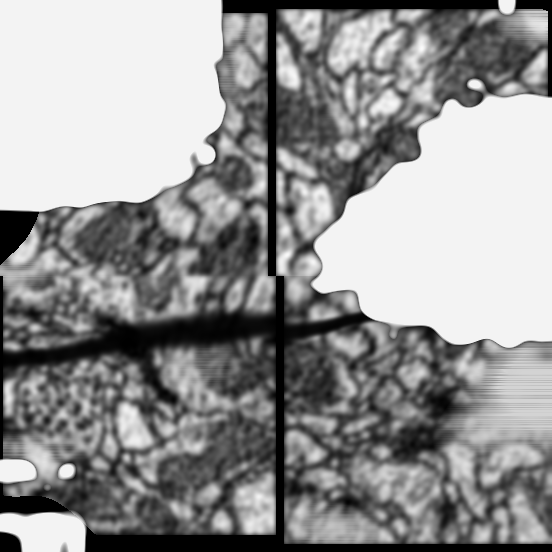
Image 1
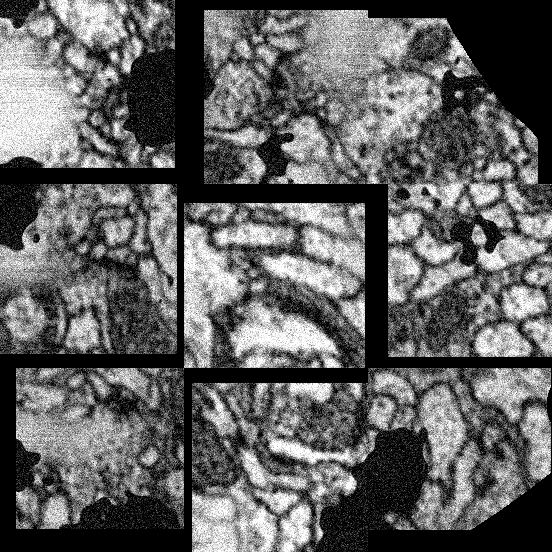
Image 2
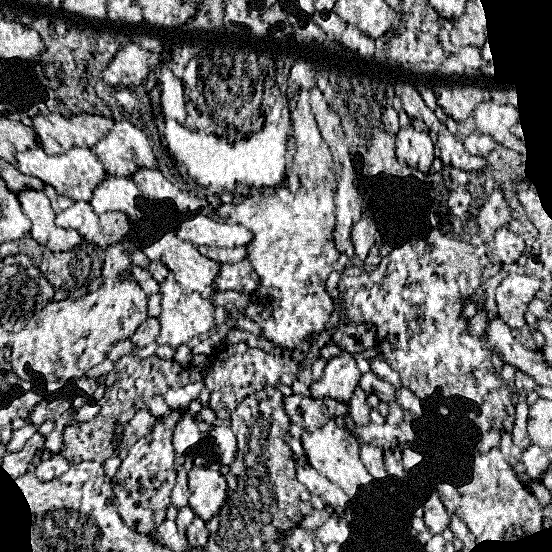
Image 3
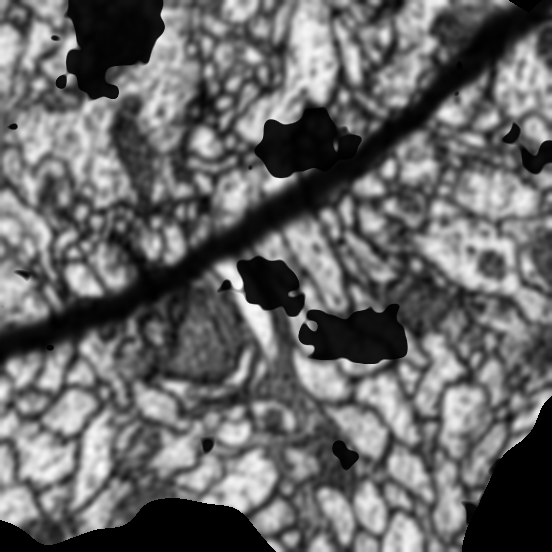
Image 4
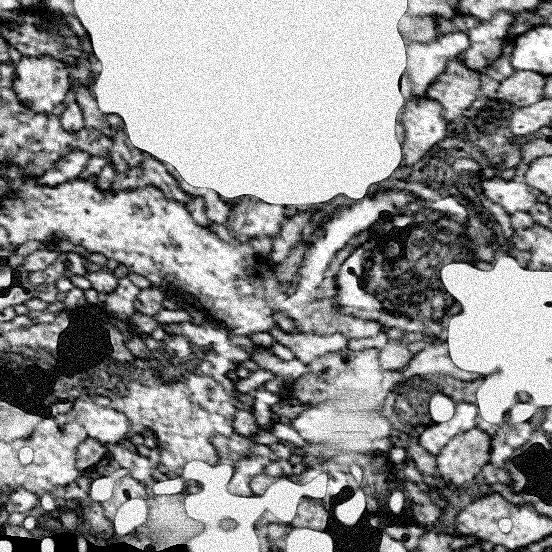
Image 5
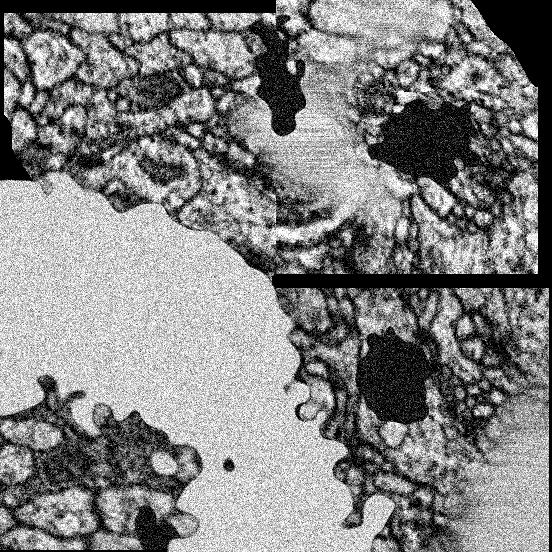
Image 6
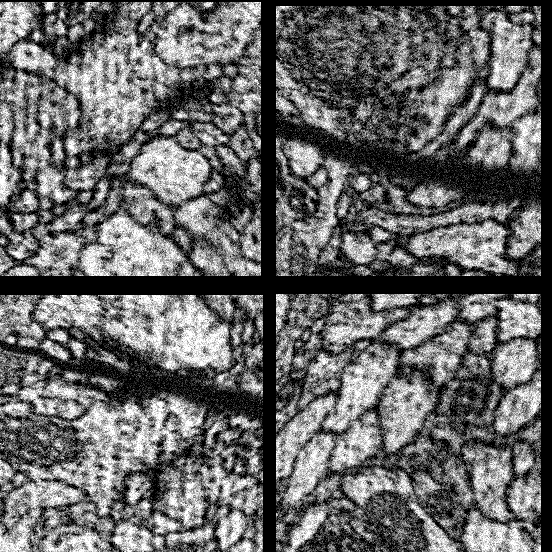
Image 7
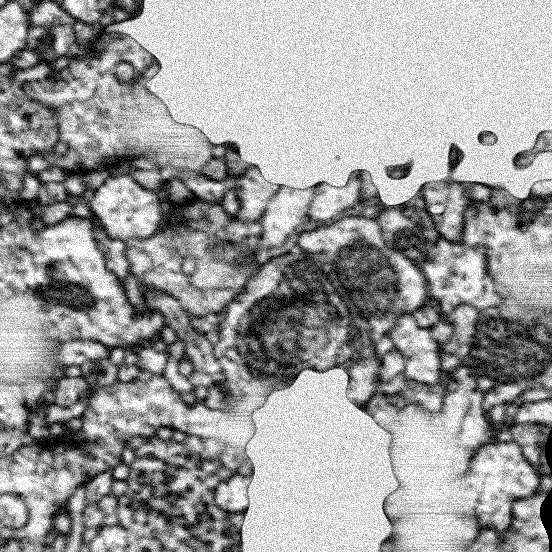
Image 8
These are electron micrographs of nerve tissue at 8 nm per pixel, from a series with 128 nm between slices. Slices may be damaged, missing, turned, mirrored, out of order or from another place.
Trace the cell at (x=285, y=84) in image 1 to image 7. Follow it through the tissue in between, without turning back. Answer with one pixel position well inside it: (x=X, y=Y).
(x=523, y=406)

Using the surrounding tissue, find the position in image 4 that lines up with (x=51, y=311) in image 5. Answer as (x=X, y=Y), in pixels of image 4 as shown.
(x=197, y=62)

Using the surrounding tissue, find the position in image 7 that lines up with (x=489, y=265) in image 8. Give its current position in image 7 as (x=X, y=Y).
(x=524, y=540)

